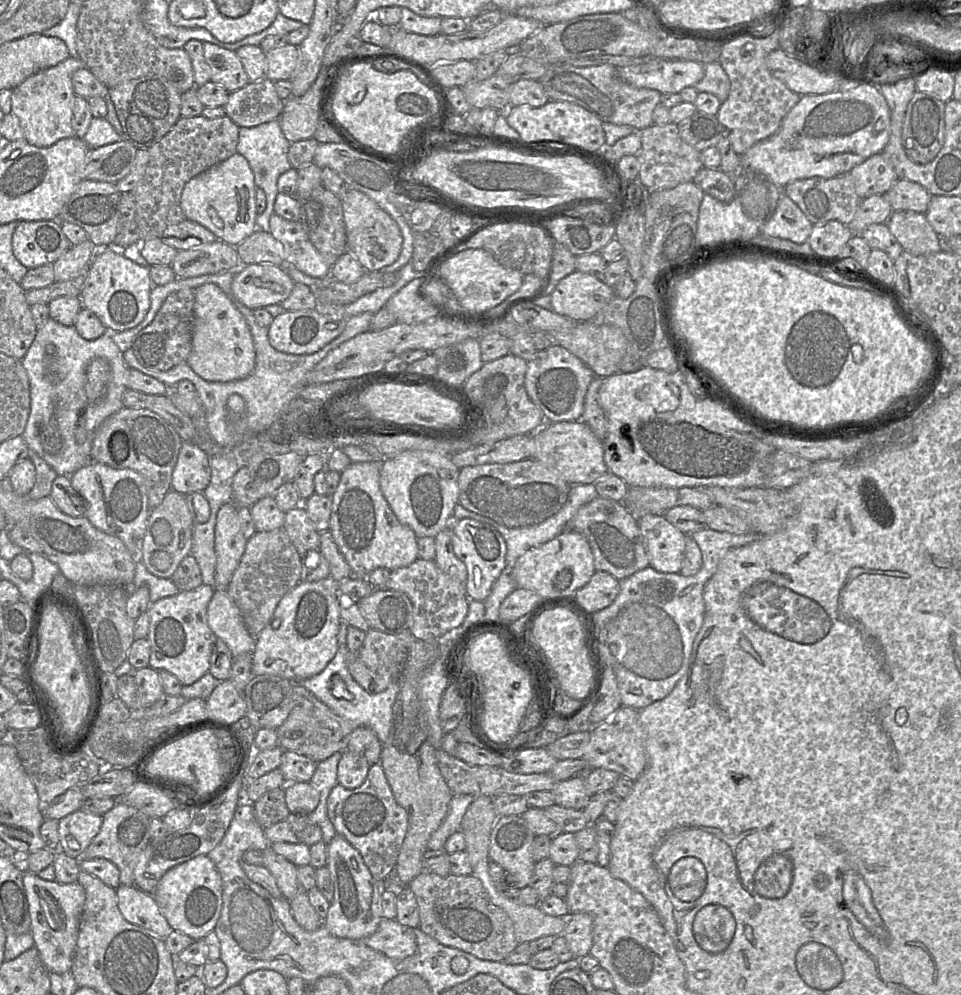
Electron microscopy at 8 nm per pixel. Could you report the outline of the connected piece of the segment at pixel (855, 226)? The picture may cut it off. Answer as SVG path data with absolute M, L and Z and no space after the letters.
M871 195L861 199L854 219L848 226L854 234L860 234L871 224L886 223L892 212L885 195Z

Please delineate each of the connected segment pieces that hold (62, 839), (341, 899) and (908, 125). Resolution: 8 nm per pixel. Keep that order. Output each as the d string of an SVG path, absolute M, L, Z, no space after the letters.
M77 810L58 821L60 849L67 856L80 860L81 854L98 834L102 816Z
M336 834L327 844L327 865L334 884L334 897L323 925L335 937L361 939L373 934L381 921L381 893L384 889L371 875L359 851Z
M916 91L907 105L901 140L906 155L914 162L931 162L945 139L945 102Z

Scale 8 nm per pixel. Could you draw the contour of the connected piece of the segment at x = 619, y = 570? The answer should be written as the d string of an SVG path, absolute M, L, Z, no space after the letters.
M597 496L578 509L567 525L567 529L583 535L588 541L596 571L610 573L623 580L649 566L649 559L637 519L622 502Z

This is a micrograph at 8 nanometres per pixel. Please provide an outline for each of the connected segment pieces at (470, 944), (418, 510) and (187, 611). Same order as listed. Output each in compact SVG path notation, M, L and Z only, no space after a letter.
M421 872L407 887L416 897L419 928L442 945L492 961L503 961L518 945L513 922L492 902L482 882L472 874L441 877Z
M408 450L401 452L400 454L394 457L384 457L384 459L380 464L380 480L379 480L380 490L383 496L385 497L388 505L390 506L391 510L393 511L394 515L398 519L398 521L401 524L412 529L417 538L419 537L435 538L440 531L449 527L449 524L452 522L453 510L455 505L458 503L458 497L459 497L459 486L458 486L459 471L460 469L453 464L451 457L448 455L442 455L440 453L430 451Z
M201 584L196 589L180 591L150 605L150 624L146 637L150 643L149 667L168 671L183 686L193 684L209 672L210 657L218 639L207 622L207 607L214 591L214 587Z

